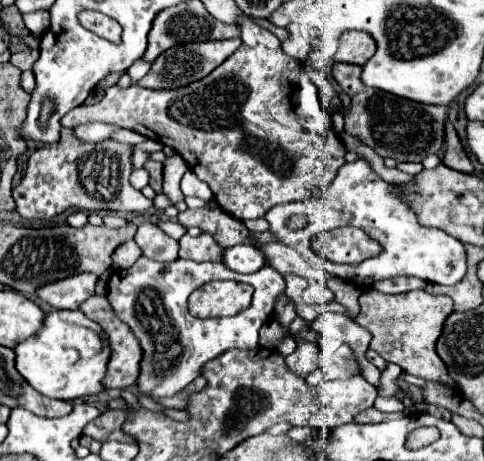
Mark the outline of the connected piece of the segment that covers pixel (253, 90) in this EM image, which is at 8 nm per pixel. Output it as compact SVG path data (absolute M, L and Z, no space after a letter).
M240 21L238 25L242 29L242 47L206 79L168 91L152 91L136 85L120 89L118 85L112 85L96 105L80 105L74 107L74 111L68 111L60 121L62 127L74 129L82 123L100 121L120 129L132 129L148 139L160 139L164 145L172 145L188 167L210 185L216 201L212 199L208 206L215 209L220 205L220 209L226 209L228 215L240 221L264 217L270 207L280 203L310 199L318 189L320 193L326 193L326 187L330 187L338 169L346 163L344 143L330 131L320 135L316 129L307 126L306 119L300 121L296 115L298 95L292 75L298 73L302 65L282 51L280 41L270 31L254 25L252 21Z

